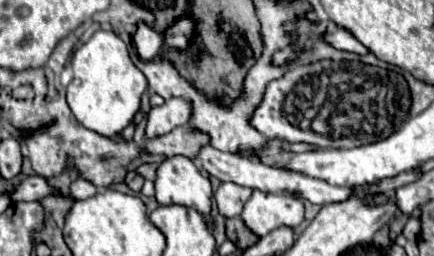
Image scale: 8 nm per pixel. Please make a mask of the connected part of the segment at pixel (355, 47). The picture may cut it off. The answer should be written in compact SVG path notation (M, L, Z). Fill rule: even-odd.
M338 28L336 32L328 34L326 40L338 50L346 50L346 52L354 52L354 54L368 54L368 50L352 34L348 34L348 30L344 30L344 28Z

